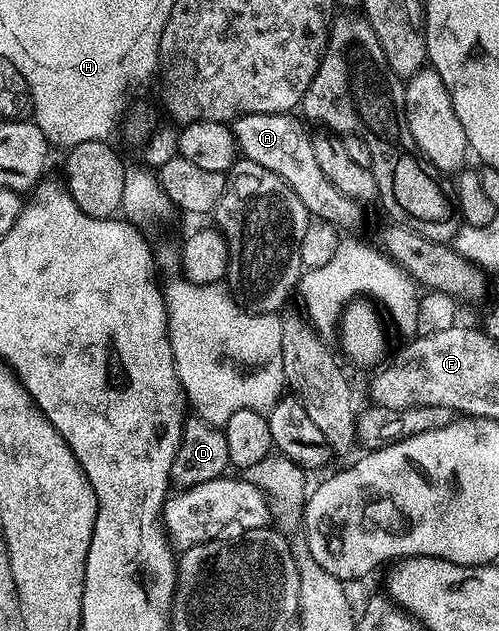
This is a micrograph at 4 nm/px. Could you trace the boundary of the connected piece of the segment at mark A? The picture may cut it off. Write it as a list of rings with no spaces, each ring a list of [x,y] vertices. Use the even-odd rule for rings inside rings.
[[[249,113],[237,118],[232,125],[234,138],[238,141],[239,154],[252,163],[260,163],[260,167],[268,167],[296,195],[300,195],[300,203],[304,203],[307,214],[329,225],[358,225],[362,221],[363,206],[353,197],[340,191],[320,171],[316,164],[316,155],[312,152],[310,133],[290,113]],[[362,208],[362,209],[361,209]]]

